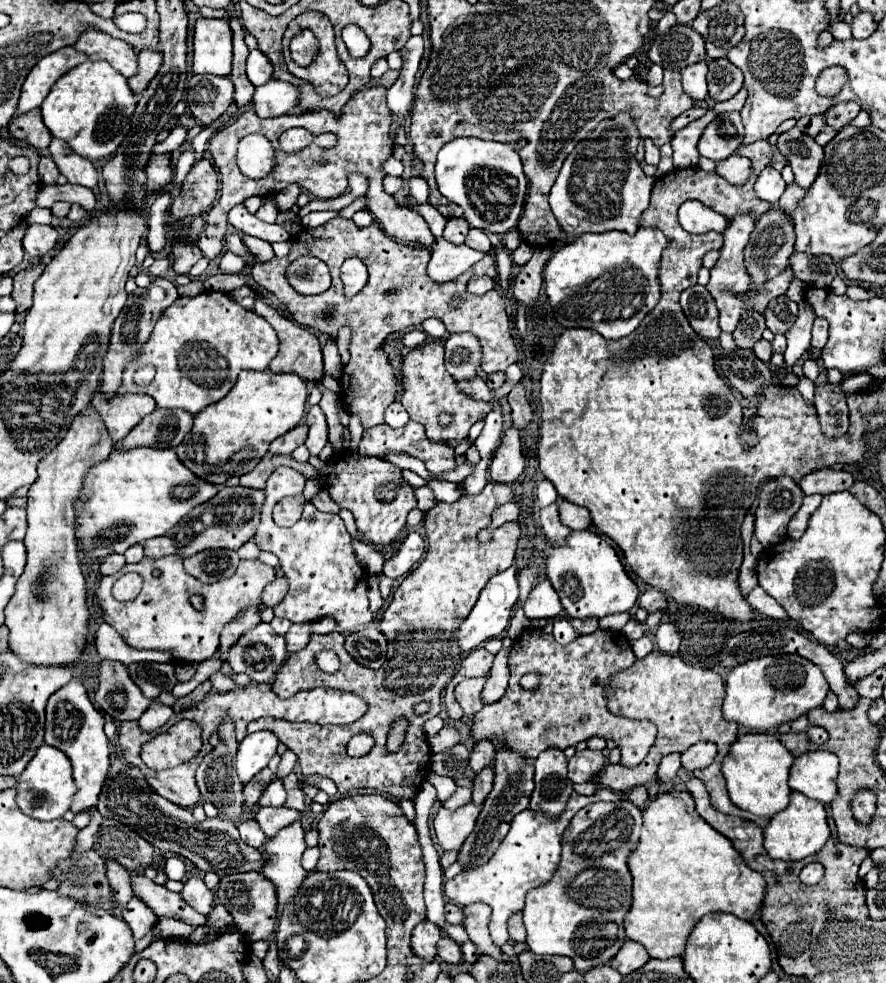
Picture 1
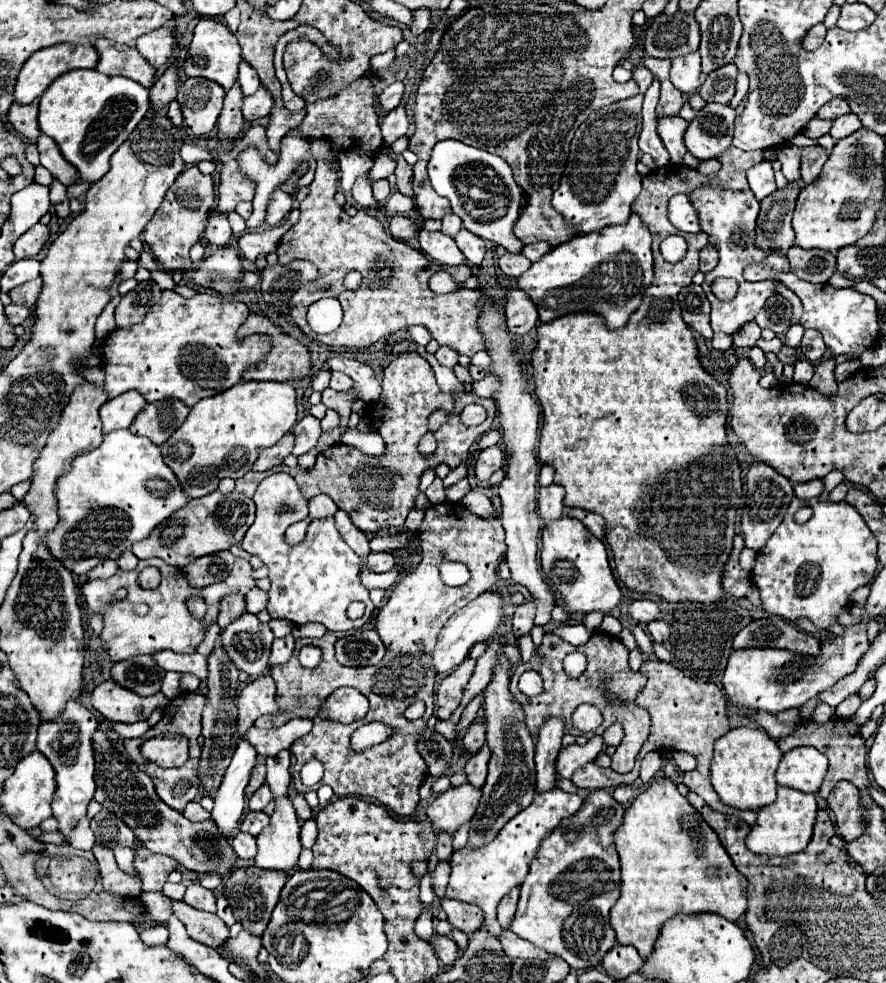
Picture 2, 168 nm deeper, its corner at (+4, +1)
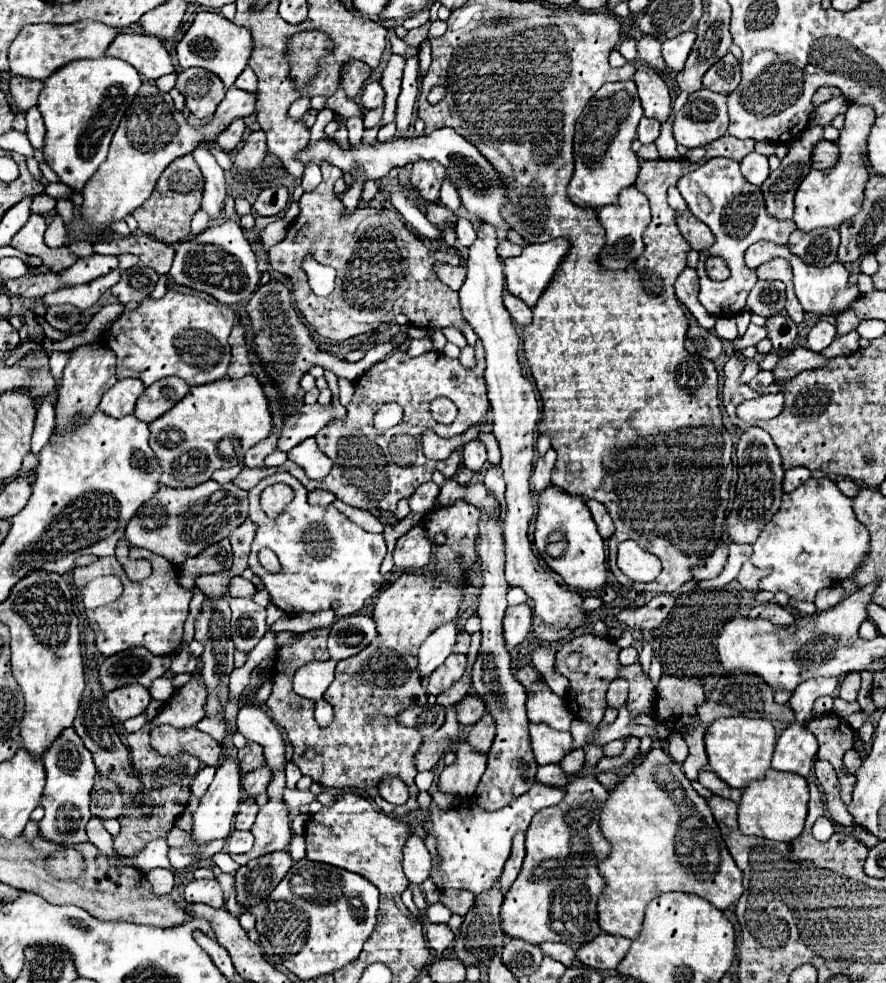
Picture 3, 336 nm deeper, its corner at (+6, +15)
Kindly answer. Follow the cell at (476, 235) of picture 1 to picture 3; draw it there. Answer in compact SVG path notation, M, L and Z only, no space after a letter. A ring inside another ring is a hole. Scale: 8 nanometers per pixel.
M458 219L458 225L456 225L456 237L458 237L458 243L462 247L470 247L472 241L476 239L476 231L472 227L470 221L466 219Z

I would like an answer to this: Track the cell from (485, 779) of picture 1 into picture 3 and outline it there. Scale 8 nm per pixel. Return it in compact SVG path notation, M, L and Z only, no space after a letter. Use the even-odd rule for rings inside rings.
M484 713L484 717L482 717L476 725L472 725L472 729L470 729L466 741L468 741L472 747L480 749L480 751L488 751L490 745L492 745L492 741L494 741L494 737L496 737L494 719L492 719L490 713Z

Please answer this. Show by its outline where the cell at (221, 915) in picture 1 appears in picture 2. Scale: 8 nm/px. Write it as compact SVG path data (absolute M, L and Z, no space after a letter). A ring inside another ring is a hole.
M220 895L218 897L218 901L216 901L216 907L218 907L218 917L228 925L228 927L232 927L234 923L236 923L236 919L234 919L234 915L232 915L232 911L230 911L230 907L228 907L228 901Z

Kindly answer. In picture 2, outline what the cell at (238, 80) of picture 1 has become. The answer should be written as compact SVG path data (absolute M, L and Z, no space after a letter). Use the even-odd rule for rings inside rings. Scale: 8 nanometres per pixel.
M236 81L232 85L232 89L226 93L224 97L224 109L218 117L218 137L222 141L226 139L236 139L242 133L242 125L244 125L244 117L242 117L242 89L240 83Z

